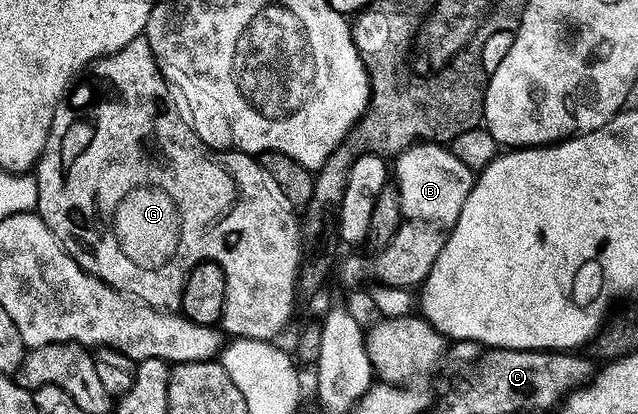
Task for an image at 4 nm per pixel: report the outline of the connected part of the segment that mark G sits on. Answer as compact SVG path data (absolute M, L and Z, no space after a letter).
M143 35L135 36L133 40L126 46L122 46L122 50L111 52L108 56L102 56L98 60L92 61L88 65L86 71L75 81L74 86L69 87L65 92L63 100L60 105L54 110L54 118L50 126L50 134L46 138L46 146L44 153L41 154L39 160L36 162L34 169L34 177L37 182L37 206L35 211L42 218L42 222L46 222L46 226L56 237L58 242L68 251L73 258L78 262L78 266L82 266L91 276L96 276L104 284L109 284L110 287L115 288L116 291L127 294L129 297L135 298L139 303L149 304L152 308L162 308L165 310L176 310L180 307L180 299L182 298L182 290L184 289L184 280L187 278L191 269L200 264L203 260L212 260L218 266L222 266L222 270L226 274L226 286L228 293L226 294L226 306L224 307L224 319L222 321L222 328L225 333L229 332L229 337L243 338L245 340L266 340L269 342L275 341L276 335L283 330L288 324L288 319L292 316L292 303L298 297L298 281L300 279L300 270L302 267L302 259L300 260L300 236L302 237L302 224L298 219L297 209L290 206L290 202L286 202L286 197L282 194L281 188L266 175L266 170L262 170L259 159L255 155L247 152L237 152L235 150L217 150L215 148L208 148L206 145L196 137L196 133L192 130L192 125L183 115L182 117L176 113L176 108L172 105L172 100L168 97L170 93L170 84L166 79L157 59L156 55L150 50L147 39Z

